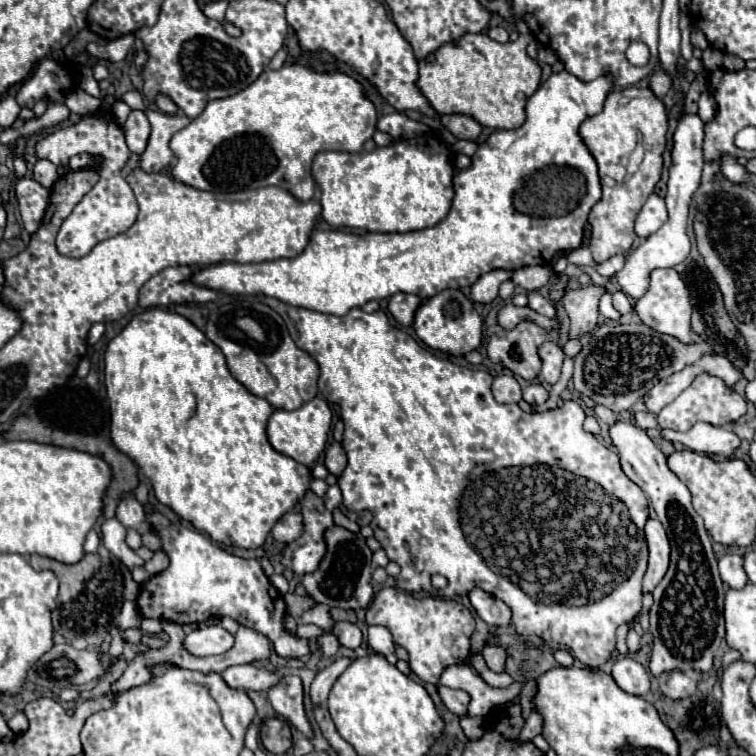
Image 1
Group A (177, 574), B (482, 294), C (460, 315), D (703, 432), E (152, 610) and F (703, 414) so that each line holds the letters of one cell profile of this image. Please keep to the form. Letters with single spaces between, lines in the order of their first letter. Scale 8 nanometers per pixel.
A E
B
C
D
F

